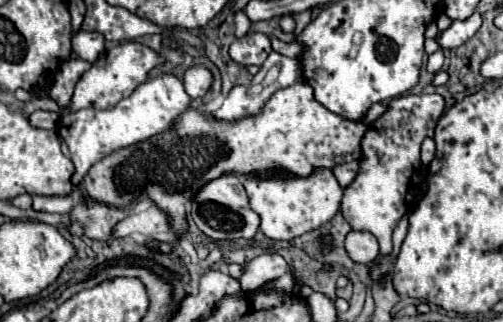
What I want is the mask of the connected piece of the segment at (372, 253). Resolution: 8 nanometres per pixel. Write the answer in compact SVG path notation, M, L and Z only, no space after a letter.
M351 231L345 239L345 249L357 263L373 263L379 257L379 243L367 231Z

